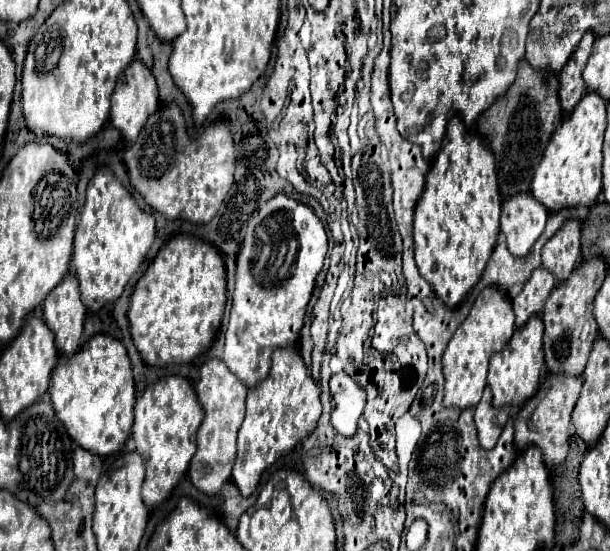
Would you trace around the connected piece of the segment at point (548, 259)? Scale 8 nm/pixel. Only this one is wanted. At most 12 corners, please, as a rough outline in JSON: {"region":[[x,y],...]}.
{"region":[[579,221],[545,243],[541,259],[559,281],[581,257]]}

